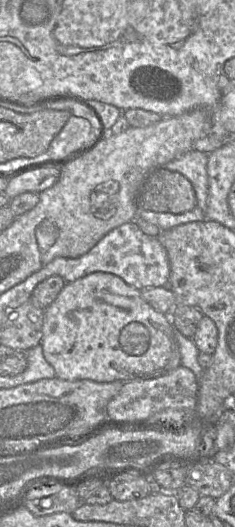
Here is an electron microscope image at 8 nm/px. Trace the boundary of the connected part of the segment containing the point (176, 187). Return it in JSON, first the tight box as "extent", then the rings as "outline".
{"extent":[137,167,197,214],"outline":[[[159,167],[144,180],[137,206],[154,212],[181,214],[197,205],[192,183],[181,173]]]}

